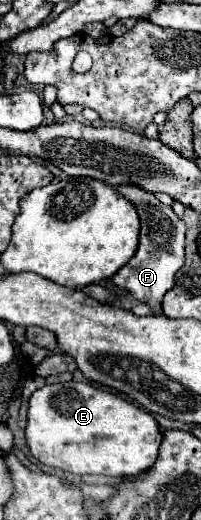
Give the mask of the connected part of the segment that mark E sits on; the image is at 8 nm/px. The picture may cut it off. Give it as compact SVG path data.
M70 382L48 384L30 396L26 440L34 458L48 468L80 476L130 476L152 468L162 432L154 416L132 402L86 382Z

